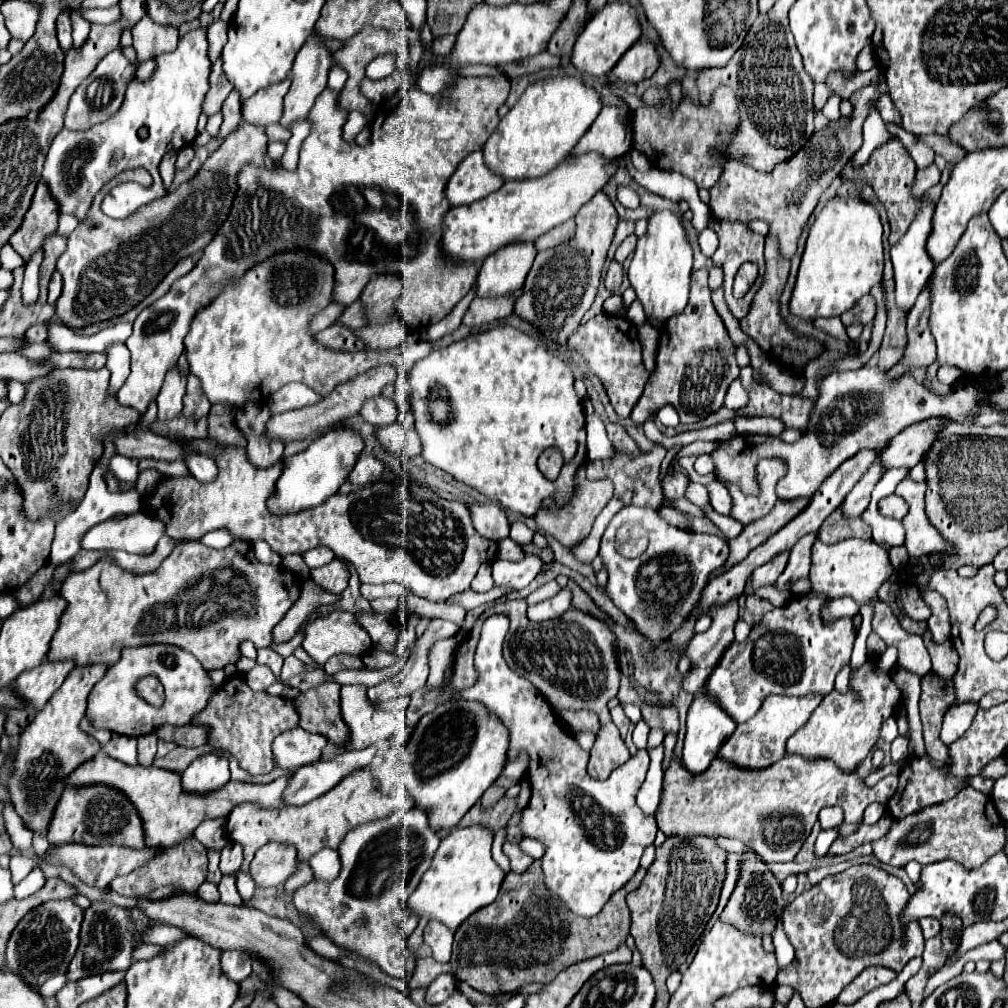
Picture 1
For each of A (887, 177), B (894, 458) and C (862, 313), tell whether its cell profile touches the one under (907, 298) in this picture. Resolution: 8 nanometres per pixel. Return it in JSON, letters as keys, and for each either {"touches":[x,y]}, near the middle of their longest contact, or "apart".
{"A":{"touches":[909,224]},"B":"apart","C":"apart"}

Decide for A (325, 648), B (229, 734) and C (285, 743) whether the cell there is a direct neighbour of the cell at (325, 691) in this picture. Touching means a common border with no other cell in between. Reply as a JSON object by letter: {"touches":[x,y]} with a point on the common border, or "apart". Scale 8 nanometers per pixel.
{"A":"apart","B":{"touches":[296,711]},"C":{"touches":[314,732]}}

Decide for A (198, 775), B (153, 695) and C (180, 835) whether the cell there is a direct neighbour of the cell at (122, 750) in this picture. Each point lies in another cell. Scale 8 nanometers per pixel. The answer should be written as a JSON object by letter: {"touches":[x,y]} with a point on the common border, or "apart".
{"A":"apart","B":"apart","C":{"touches":[117,759]}}

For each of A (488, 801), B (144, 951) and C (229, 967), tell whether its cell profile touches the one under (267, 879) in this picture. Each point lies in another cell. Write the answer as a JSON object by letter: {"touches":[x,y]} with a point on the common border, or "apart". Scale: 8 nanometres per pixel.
{"A":"apart","B":"apart","C":"apart"}

